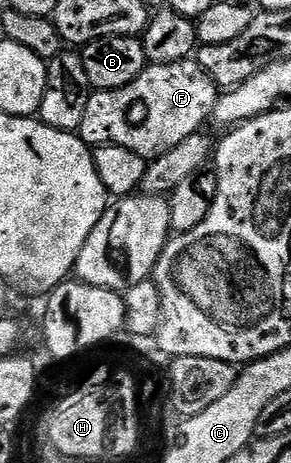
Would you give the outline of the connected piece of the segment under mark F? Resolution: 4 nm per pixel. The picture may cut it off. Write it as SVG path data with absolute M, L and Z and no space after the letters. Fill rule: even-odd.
M195 60L149 64L126 87L93 92L86 103L78 135L90 147L117 145L151 159L201 132L204 120L207 122L212 116L217 96L218 86Z

